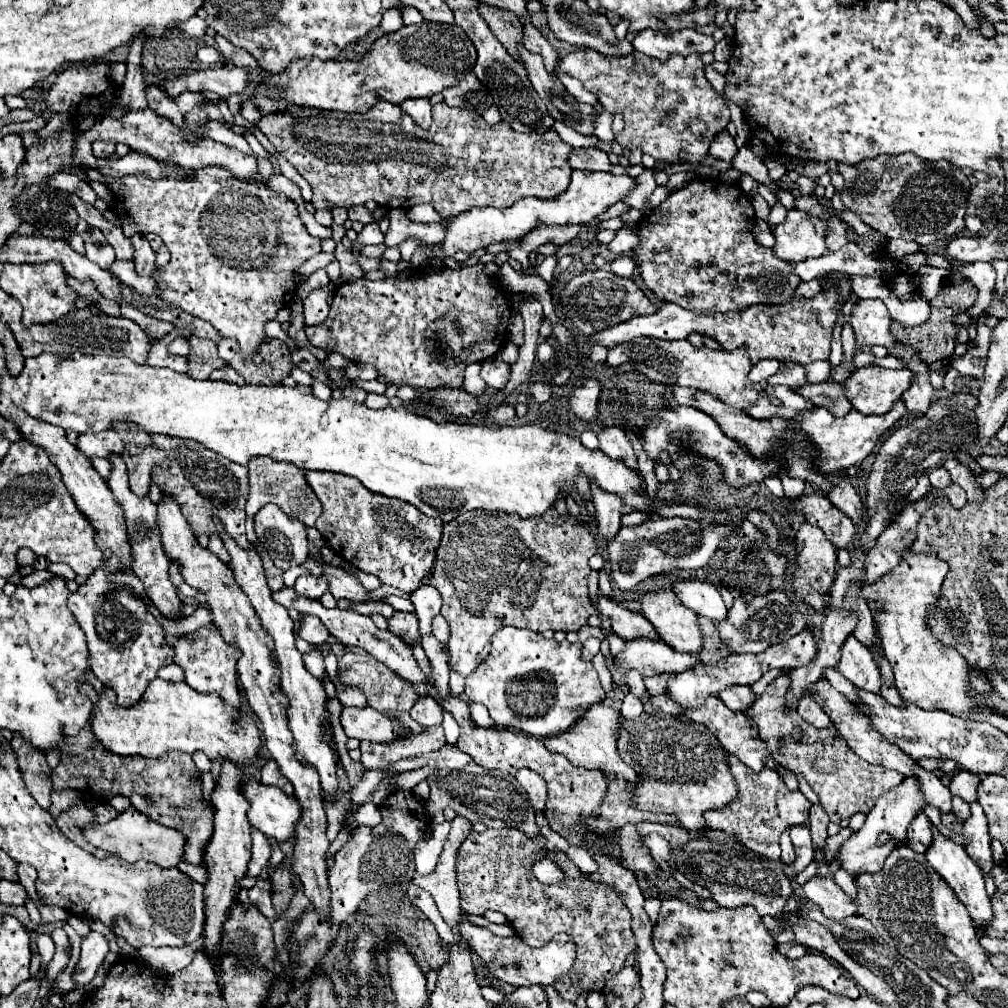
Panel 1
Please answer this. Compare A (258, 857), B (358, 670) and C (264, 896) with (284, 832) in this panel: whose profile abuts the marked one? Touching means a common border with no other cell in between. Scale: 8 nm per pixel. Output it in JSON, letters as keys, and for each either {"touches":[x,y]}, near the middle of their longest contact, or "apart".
{"A":{"touches":[263,833]},"B":"apart","C":"apart"}

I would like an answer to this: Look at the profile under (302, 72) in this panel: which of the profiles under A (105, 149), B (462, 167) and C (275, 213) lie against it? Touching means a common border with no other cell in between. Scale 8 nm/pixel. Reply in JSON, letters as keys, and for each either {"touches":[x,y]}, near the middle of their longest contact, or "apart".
{"A":"apart","B":{"touches":[332,110]},"C":"apart"}

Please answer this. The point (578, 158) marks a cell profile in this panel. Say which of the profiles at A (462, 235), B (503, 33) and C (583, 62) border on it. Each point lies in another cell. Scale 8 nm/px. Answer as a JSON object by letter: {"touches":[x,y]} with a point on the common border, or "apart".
{"A":{"touches":[592,170]},"B":"apart","C":"apart"}

